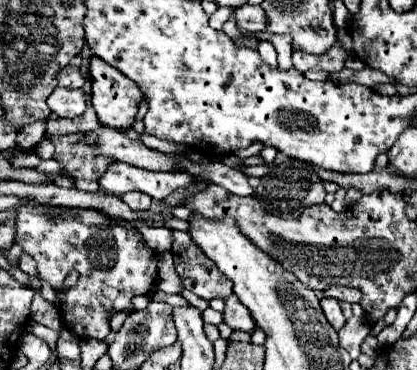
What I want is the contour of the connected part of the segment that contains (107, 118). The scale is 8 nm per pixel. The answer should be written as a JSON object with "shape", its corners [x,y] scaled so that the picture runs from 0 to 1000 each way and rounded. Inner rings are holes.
{"shape":[[[216,154],[221,214],[221,289],[245,338],[273,349],[307,349],[326,322],[341,251],[326,224],[278,192],[269,176]]]}

